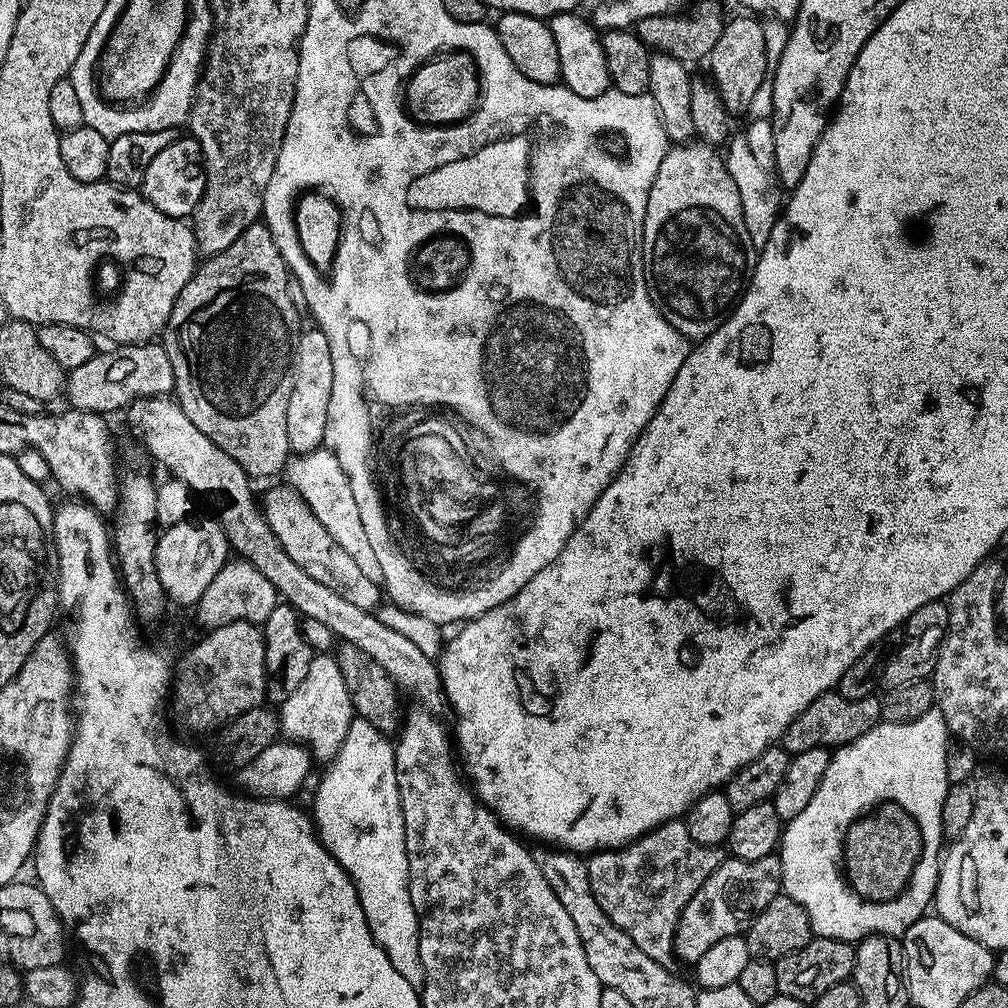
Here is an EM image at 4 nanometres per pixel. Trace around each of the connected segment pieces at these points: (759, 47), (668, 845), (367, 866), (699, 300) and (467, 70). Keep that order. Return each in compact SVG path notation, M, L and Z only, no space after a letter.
M744 15L748 16L736 16L725 23L718 43L706 61L707 67L712 67L711 83L716 93L722 98L722 106L732 118L740 115L743 117L747 113L750 102L758 91L758 86L761 86L762 80L768 76L763 34L765 25L761 21L756 21L759 19L755 15Z
M683 819L671 820L650 829L645 836L640 836L632 844L625 844L623 848L603 849L593 853L586 862L591 892L610 922L614 922L618 930L629 936L634 946L642 950L642 954L650 954L650 958L664 962L667 961L667 956L669 958L673 955L675 930L683 908L711 872L719 867L722 861L720 854L720 848L707 848L694 842Z
M353 718L338 754L325 768L328 769L316 788L316 805L310 808L314 817L314 831L324 843L326 851L344 867L346 874L354 882L356 893L362 902L362 914L366 914L366 922L370 926L370 934L374 934L378 946L386 950L386 958L390 958L394 970L398 970L398 974L402 974L402 978L406 978L410 986L417 990L423 989L420 923L416 917L414 902L410 902L406 834L398 794L395 747L385 733L377 730L373 724Z
M680 142L669 147L650 186L640 243L642 280L658 314L689 341L703 340L728 317L741 295L750 276L748 252L752 251L738 186L727 172L725 157L713 145L703 142Z
M448 50L420 65L409 75L404 87L405 109L421 126L451 126L467 119L480 99L480 74L476 70L476 59L463 50Z

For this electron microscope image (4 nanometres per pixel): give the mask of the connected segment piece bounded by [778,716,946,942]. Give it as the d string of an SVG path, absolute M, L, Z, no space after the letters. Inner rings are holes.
M940 716L931 718L906 721L902 726L877 726L871 728L866 735L858 738L854 744L843 744L838 750L833 751L826 766L826 774L822 774L822 782L818 782L818 790L814 790L814 798L810 798L806 810L802 810L802 814L798 818L794 818L783 825L778 849L781 862L781 878L783 880L782 892L783 895L790 896L794 902L798 902L802 906L802 910L808 912L810 926L816 936L825 936L826 938L847 940L849 942L859 942L866 936L894 936L900 938L903 937L905 928L914 926L915 920L920 919L922 914L929 911L930 898L936 895L936 878L938 875L938 852L936 856L936 847L942 842L945 843L946 840L944 827L942 826L942 806L944 805L944 793L946 791L944 778L944 749L946 747L944 736L946 737L946 727ZM868 804L880 804L881 806L904 804L904 808L908 808L908 812L912 812L912 816L916 816L916 820L920 820L920 828L924 828L924 860L920 860L920 864L916 864L916 876L912 876L912 884L916 884L916 888L892 888L892 892L896 892L896 896L900 896L900 900L908 900L908 904L896 904L896 908L900 908L900 912L888 912L888 908L880 908L880 912L876 912L876 908L872 908L872 912L868 912L868 908L860 908L860 904L856 904L856 900L852 900L852 892L848 892L848 884L844 884L844 880L840 880L840 836L848 836L844 833L844 824L848 824L848 820L852 820L852 816L856 816L856 812L864 812L864 808L868 808Z

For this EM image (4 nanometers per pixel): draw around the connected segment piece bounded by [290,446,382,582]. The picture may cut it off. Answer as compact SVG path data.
M321 446L314 452L297 455L291 461L290 468L296 472L304 472L300 476L299 491L306 494L312 511L323 520L328 533L339 539L342 550L346 550L346 554L350 554L350 558L358 562L358 567L362 569L362 574L366 574L366 578L382 581L382 565L378 563L378 558L370 547L366 530L362 527L362 518L359 517L358 506L354 502L354 490L350 490L348 475L342 470L332 449Z

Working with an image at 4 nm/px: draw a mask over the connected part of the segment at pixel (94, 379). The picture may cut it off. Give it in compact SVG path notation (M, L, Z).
M151 340L144 344L124 344L100 350L89 361L71 369L65 377L64 398L73 411L94 412L96 415L120 411L136 399L168 396L173 393L173 367L161 343Z

